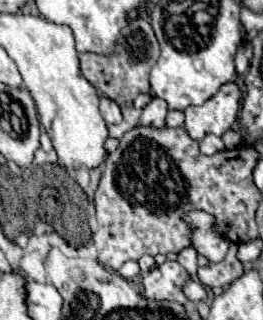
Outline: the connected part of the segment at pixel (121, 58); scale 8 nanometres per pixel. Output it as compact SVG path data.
M144 17L130 19L128 25L122 29L116 47L112 55L96 55L96 53L80 53L80 71L82 75L96 87L100 95L110 97L118 105L122 103L132 103L136 95L140 93L150 93L150 69L156 63L160 51L158 51L158 41L154 37L152 25Z

